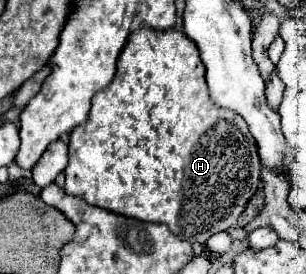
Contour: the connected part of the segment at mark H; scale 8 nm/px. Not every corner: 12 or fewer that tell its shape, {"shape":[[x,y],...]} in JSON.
{"shape":[[138,29],[64,191],[206,245],[260,157],[182,31]]}

